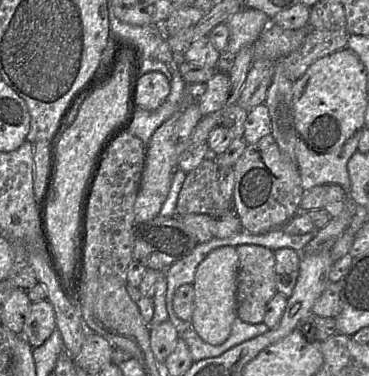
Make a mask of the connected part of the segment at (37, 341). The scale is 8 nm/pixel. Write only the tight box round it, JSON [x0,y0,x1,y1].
[22,300,56,347]

